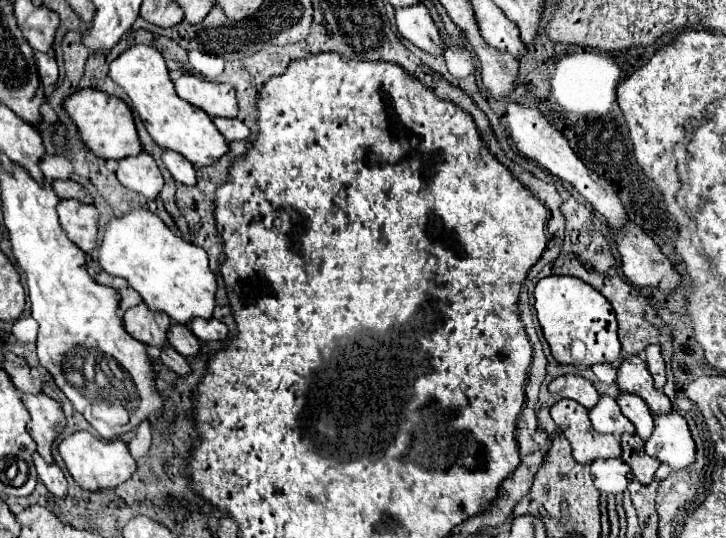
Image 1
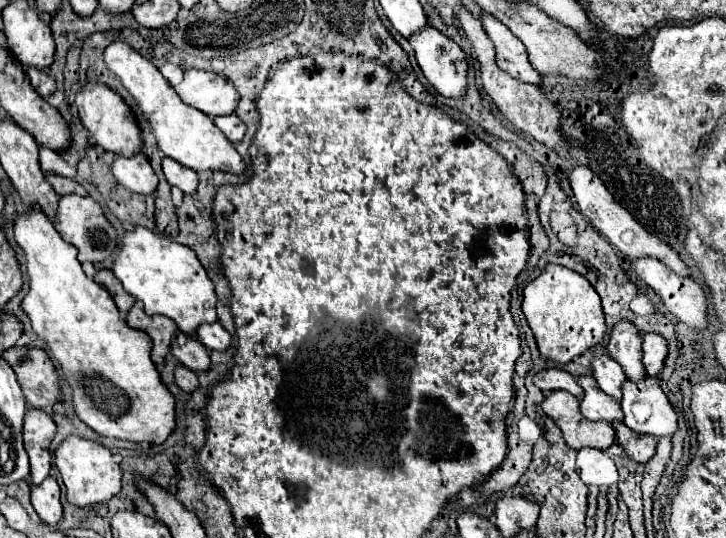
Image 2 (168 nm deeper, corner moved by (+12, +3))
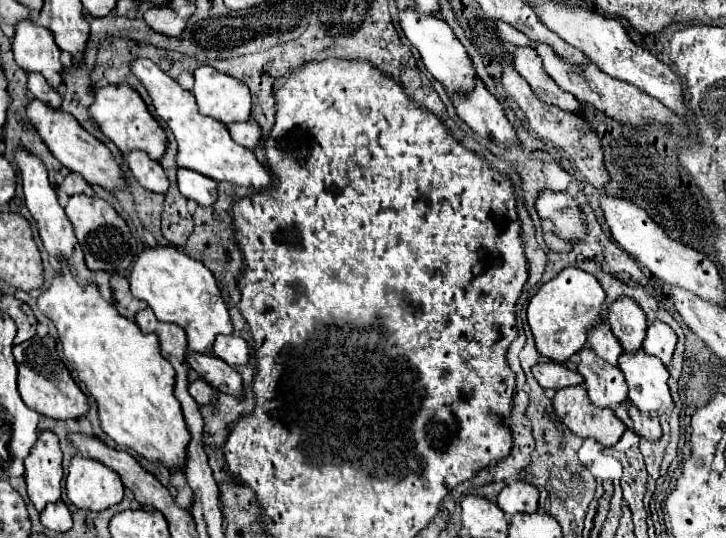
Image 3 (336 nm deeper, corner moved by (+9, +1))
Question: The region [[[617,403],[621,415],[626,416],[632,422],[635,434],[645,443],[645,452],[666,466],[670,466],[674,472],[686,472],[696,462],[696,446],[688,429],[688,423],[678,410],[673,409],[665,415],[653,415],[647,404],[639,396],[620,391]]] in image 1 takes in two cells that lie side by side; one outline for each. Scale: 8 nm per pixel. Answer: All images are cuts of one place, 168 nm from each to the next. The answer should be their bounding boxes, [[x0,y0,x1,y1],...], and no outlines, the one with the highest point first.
[[617,391,655,443],[645,409,696,473]]

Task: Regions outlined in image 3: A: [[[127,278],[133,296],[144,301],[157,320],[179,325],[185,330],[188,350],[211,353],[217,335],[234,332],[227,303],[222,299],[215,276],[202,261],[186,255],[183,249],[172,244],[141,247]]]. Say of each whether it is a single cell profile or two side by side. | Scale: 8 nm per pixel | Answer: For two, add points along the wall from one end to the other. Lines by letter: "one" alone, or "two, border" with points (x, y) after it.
A: one

